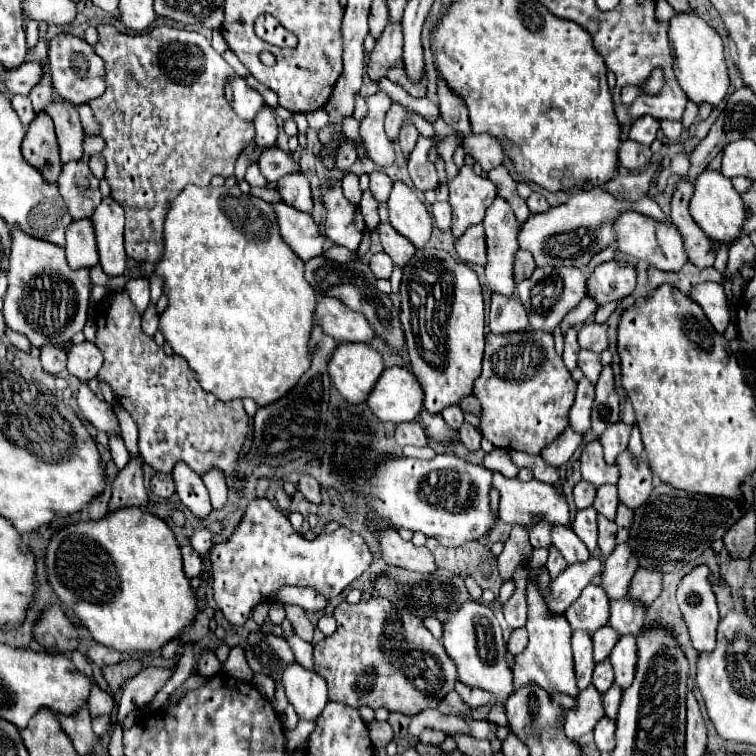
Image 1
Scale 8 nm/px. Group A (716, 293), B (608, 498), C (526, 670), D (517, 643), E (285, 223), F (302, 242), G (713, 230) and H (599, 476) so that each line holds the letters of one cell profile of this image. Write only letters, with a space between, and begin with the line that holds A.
A
B
C
D
E F
G
H

